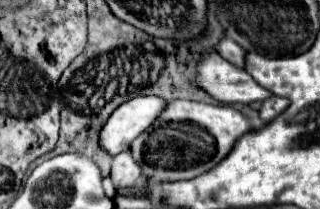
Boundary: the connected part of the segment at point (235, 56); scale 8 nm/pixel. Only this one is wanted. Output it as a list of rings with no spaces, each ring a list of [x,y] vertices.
[[[222,37],[220,39],[220,43],[214,47],[224,59],[228,59],[228,61],[232,61],[234,65],[238,65],[238,67],[242,67],[244,69],[244,49],[238,45],[238,43],[234,43],[232,39],[228,39],[228,37]]]

